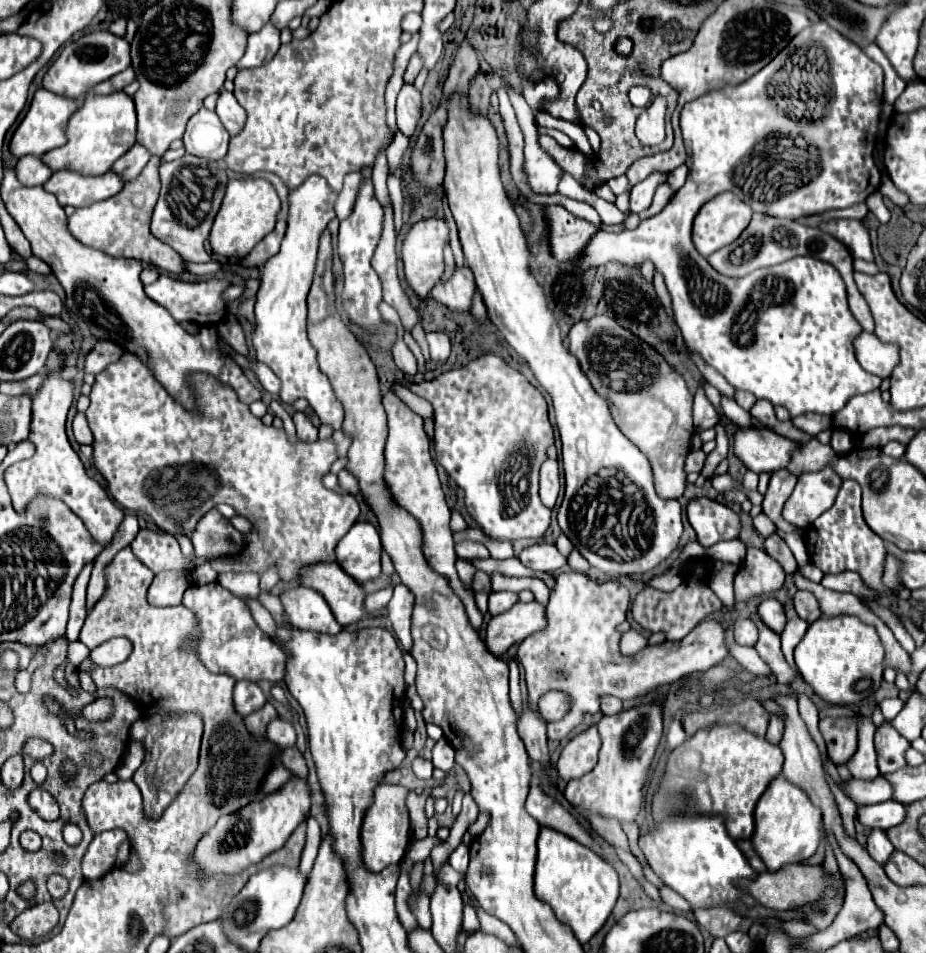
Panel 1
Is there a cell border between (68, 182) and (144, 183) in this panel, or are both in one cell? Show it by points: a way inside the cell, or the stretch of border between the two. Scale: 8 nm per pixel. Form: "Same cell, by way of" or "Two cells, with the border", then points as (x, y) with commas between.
Two cells, with the border (76, 209), (112, 198), (117, 192), (124, 189), (126, 183)

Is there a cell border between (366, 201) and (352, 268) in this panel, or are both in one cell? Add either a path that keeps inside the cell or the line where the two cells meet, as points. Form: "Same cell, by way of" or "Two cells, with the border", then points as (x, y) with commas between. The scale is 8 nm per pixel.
Same cell, by way of (360, 241), (347, 254)

